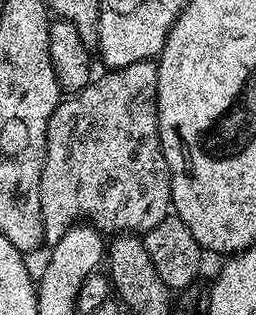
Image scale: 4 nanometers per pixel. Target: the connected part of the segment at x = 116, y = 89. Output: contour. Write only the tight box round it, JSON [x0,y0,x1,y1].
[40,61,172,247]

